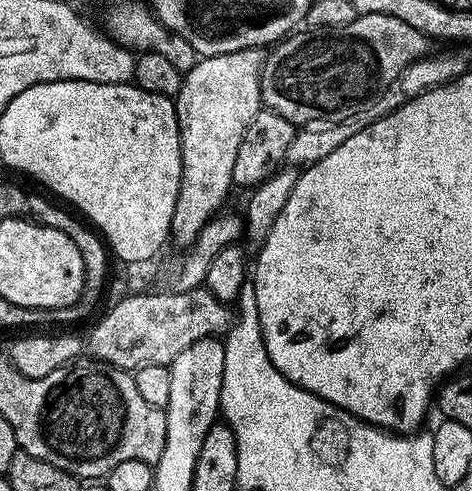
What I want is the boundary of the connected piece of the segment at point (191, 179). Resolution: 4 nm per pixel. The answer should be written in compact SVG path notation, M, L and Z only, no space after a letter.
M260 48L241 49L237 53L221 53L200 58L183 75L180 91L174 95L175 116L179 122L179 140L181 141L181 157L183 172L181 185L177 193L177 205L173 209L170 238L186 249L191 242L205 229L205 225L216 217L219 206L233 191L233 161L237 161L237 149L241 149L241 137L245 137L245 129L249 121L261 110L259 97L259 78L263 68L264 52Z

